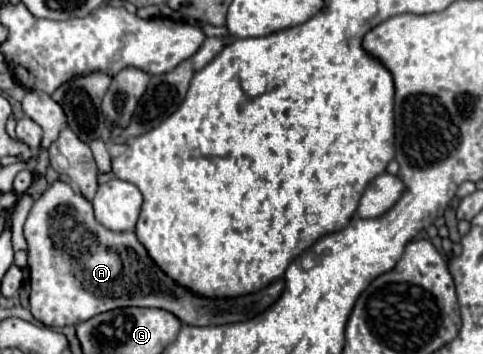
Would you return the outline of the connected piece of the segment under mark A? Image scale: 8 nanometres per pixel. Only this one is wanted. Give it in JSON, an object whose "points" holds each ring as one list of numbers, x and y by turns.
{"points":[[56,180,48,184,46,192,34,202,28,220,24,224,24,238,28,244,28,270,30,270,30,312,32,316,50,328,60,328,66,324,78,324,80,320,88,320,100,312,108,312,112,308,124,306,144,306,144,308,160,308,174,314,182,324,192,326,212,326,212,324,228,324,242,322,244,318,260,316,260,310,268,310,284,290,284,280,276,280,264,290,240,298,202,298,192,294,190,290,178,286,172,278,168,278,148,256,144,246,138,242,134,232,112,232,104,228,92,210,92,202,84,198,68,180]]}

